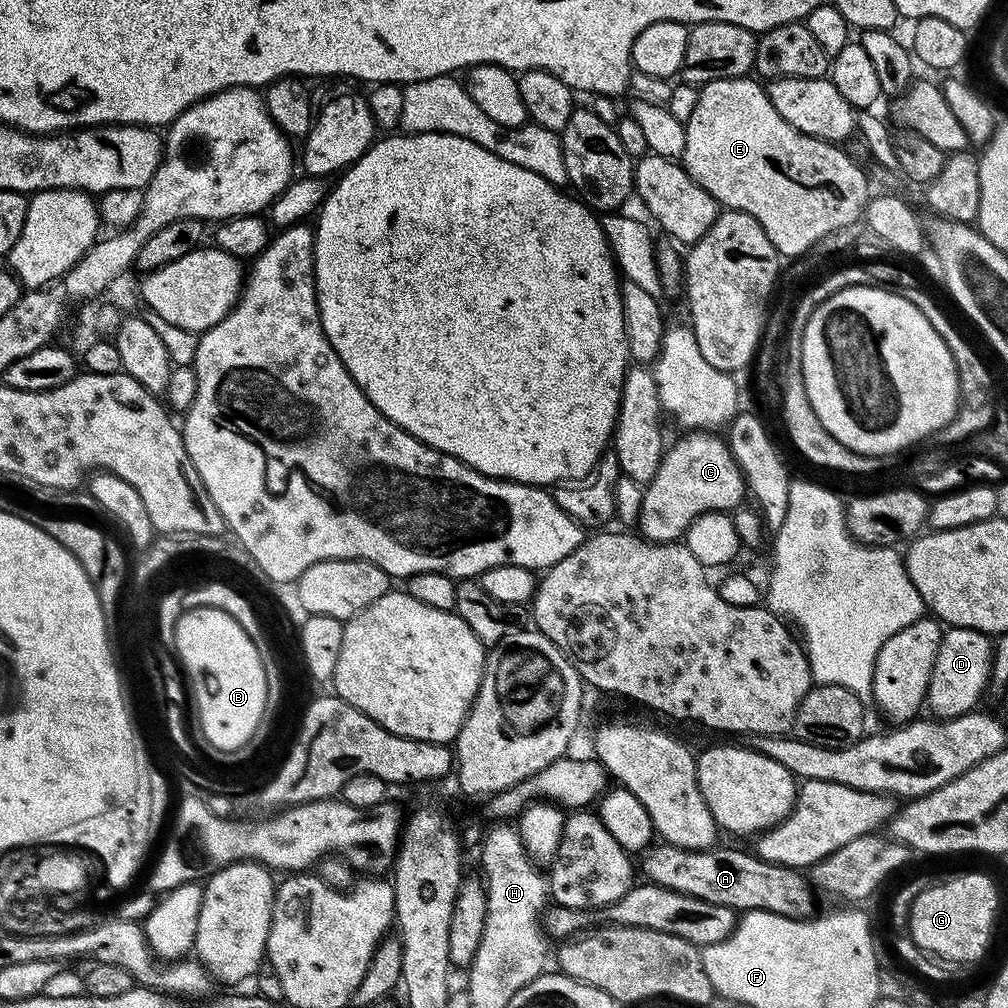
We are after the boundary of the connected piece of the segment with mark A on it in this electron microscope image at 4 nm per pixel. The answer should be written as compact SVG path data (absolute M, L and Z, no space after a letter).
M656 842L639 853L638 872L649 884L702 898L702 902L714 902L714 906L726 906L740 914L762 910L802 920L817 911L817 893L803 871L771 864L751 851L720 847L686 850L673 844Z

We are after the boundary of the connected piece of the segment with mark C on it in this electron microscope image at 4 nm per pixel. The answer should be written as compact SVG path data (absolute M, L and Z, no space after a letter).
M692 430L684 434L673 448L671 445L665 451L654 478L645 487L642 498L638 532L644 539L651 540L653 544L670 544L683 537L696 516L707 512L731 513L741 507L743 500L740 499L746 496L744 475L740 473L740 468L736 465L736 460L728 449L727 443L716 436L719 435L708 430Z

